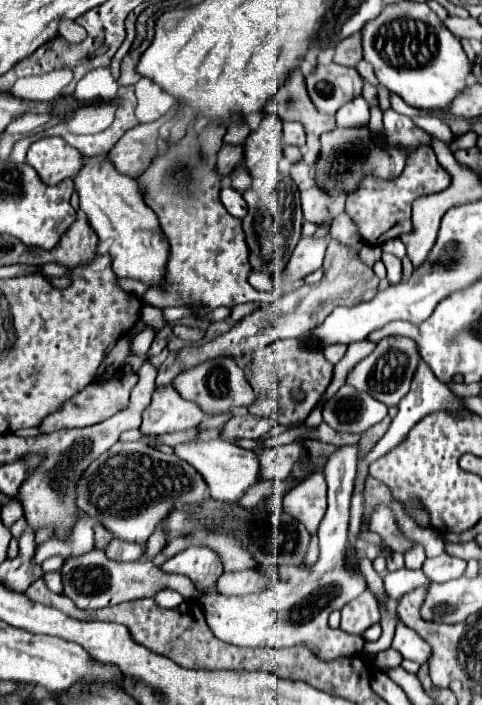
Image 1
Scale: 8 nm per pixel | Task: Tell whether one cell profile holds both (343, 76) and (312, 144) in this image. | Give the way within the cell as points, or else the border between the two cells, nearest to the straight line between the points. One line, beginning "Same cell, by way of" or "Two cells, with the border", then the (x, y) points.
Two cells, with the border (305, 73), (306, 88), (315, 107), (324, 114), (335, 116)

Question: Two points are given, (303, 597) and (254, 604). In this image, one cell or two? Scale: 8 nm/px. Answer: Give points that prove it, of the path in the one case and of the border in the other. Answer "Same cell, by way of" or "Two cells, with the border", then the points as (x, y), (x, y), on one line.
Same cell, by way of (278, 607)

